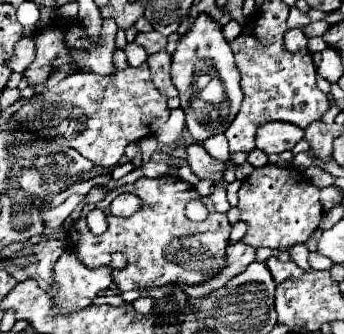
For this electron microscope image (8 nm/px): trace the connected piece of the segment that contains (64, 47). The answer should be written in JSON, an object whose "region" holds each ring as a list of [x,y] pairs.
{"region":[[[56,19],[54,23],[50,23],[46,29],[40,29],[34,33],[34,41],[36,41],[36,59],[34,63],[24,71],[24,77],[28,79],[30,85],[36,87],[36,93],[40,91],[40,85],[52,75],[52,71],[56,69],[64,69],[64,71],[94,71],[98,75],[110,75],[114,73],[114,63],[112,63],[112,53],[116,51],[114,45],[114,37],[116,37],[118,25],[114,23],[114,19],[104,19],[102,25],[102,33],[100,33],[100,41],[92,43],[86,35],[86,31],[76,25],[76,21],[60,21]]]}

